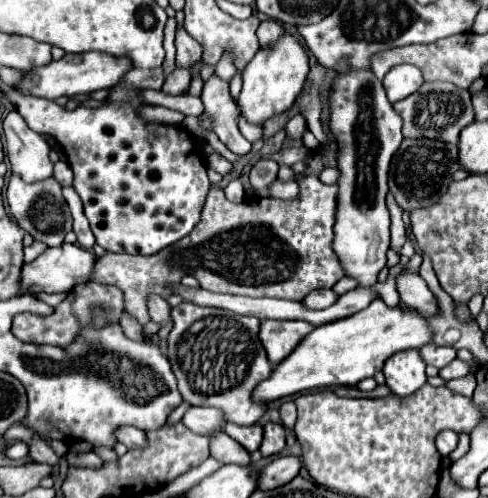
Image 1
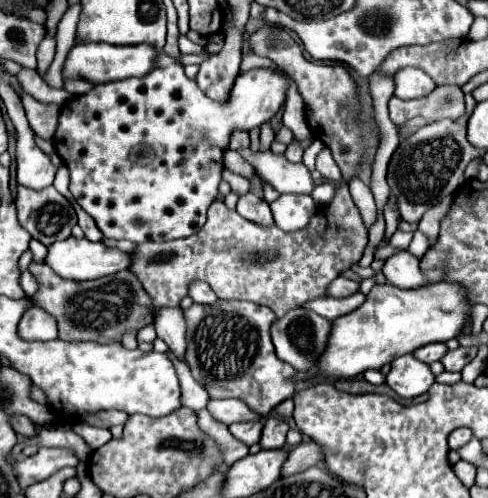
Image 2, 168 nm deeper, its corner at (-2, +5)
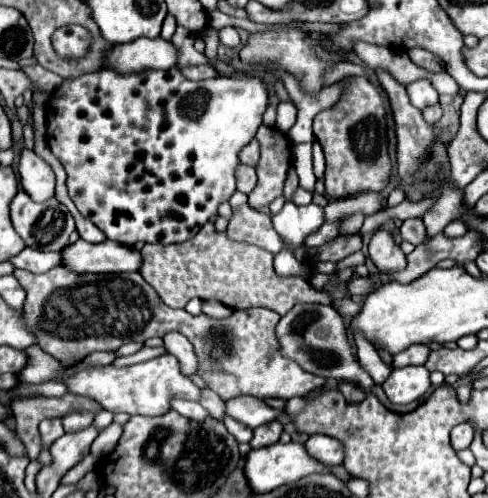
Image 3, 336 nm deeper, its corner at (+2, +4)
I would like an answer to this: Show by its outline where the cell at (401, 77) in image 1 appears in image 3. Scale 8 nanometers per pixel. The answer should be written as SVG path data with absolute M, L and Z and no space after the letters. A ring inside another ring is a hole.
M428 78L414 80L414 82L406 84L406 92L408 92L410 102L420 110L426 106L434 106L438 102L438 92L434 90L434 86Z

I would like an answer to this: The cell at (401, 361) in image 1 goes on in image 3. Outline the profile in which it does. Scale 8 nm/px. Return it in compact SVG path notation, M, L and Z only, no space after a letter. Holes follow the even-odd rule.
M426 366L394 368L388 380L382 384L392 404L410 404L430 390L430 372Z

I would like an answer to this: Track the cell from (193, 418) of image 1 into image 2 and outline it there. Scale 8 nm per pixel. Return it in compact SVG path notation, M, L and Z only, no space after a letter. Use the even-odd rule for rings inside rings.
M242 399L210 401L208 411L212 413L214 419L218 419L224 425L230 425L230 423L236 423L236 421L260 421L262 419Z

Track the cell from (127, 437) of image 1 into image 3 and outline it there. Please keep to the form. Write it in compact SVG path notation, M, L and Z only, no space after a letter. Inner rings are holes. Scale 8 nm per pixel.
M64 394L62 398L44 398L44 396L18 398L14 400L14 404L10 404L10 408L14 410L14 418L16 418L16 434L22 440L30 460L36 460L38 452L42 450L40 432L38 432L38 424L42 420L64 418L66 414L72 414L72 412L98 414L104 410L92 398L70 396L70 394Z

